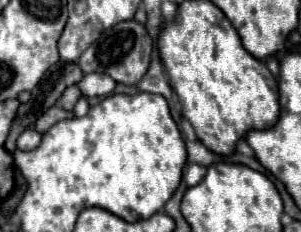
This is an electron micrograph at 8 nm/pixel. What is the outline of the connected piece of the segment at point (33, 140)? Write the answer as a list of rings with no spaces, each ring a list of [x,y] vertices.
[[[26,129],[20,137],[18,137],[18,149],[20,151],[32,151],[40,145],[42,135],[36,129]]]

